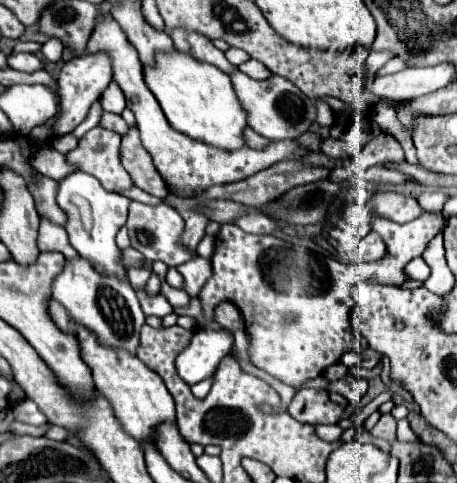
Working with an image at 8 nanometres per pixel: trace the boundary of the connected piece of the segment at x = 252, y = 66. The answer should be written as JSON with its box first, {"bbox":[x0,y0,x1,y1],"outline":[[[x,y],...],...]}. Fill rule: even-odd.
{"bbox":[239,59,271,81],"outline":[[[249,59],[247,63],[239,65],[239,71],[243,71],[245,75],[249,75],[251,79],[259,79],[259,81],[267,79],[271,75],[271,71],[263,63],[257,63],[255,59]]]}

